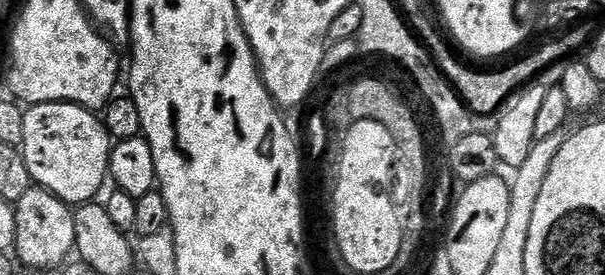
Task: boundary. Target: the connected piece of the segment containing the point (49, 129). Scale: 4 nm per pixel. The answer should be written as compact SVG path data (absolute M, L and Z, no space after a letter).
M44 102L29 106L24 111L23 142L19 147L27 160L27 172L31 172L34 183L40 189L50 190L59 200L76 208L92 203L101 190L101 185L109 178L109 151L111 139L105 131L105 123L94 111L77 106L74 102Z

